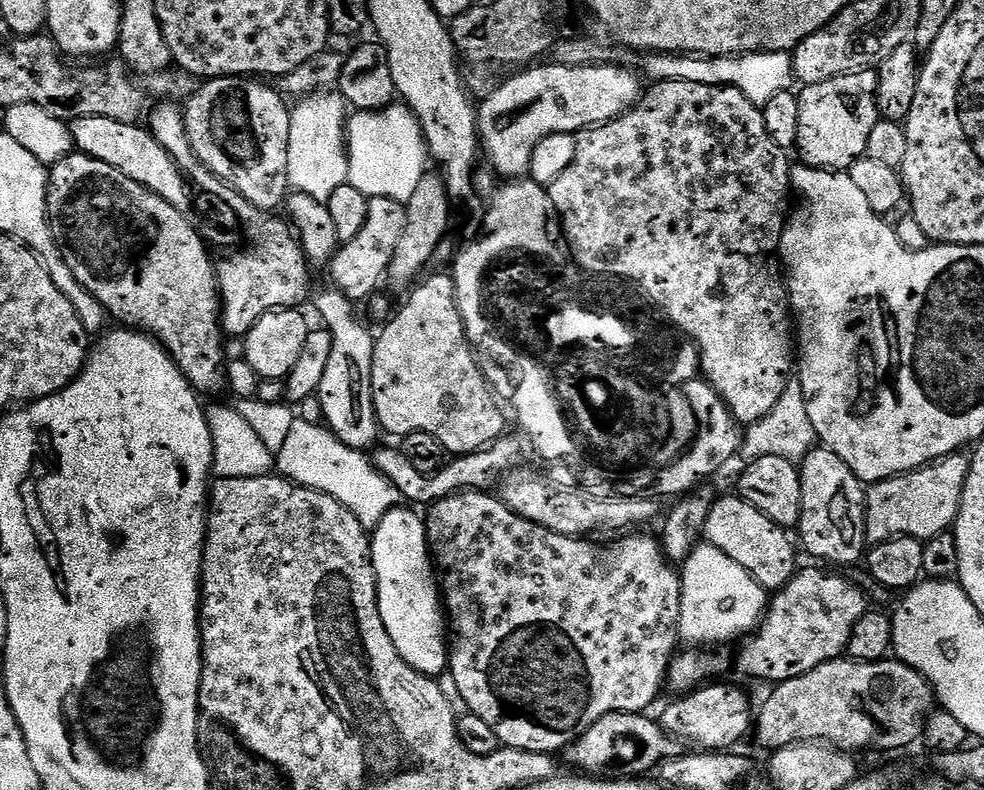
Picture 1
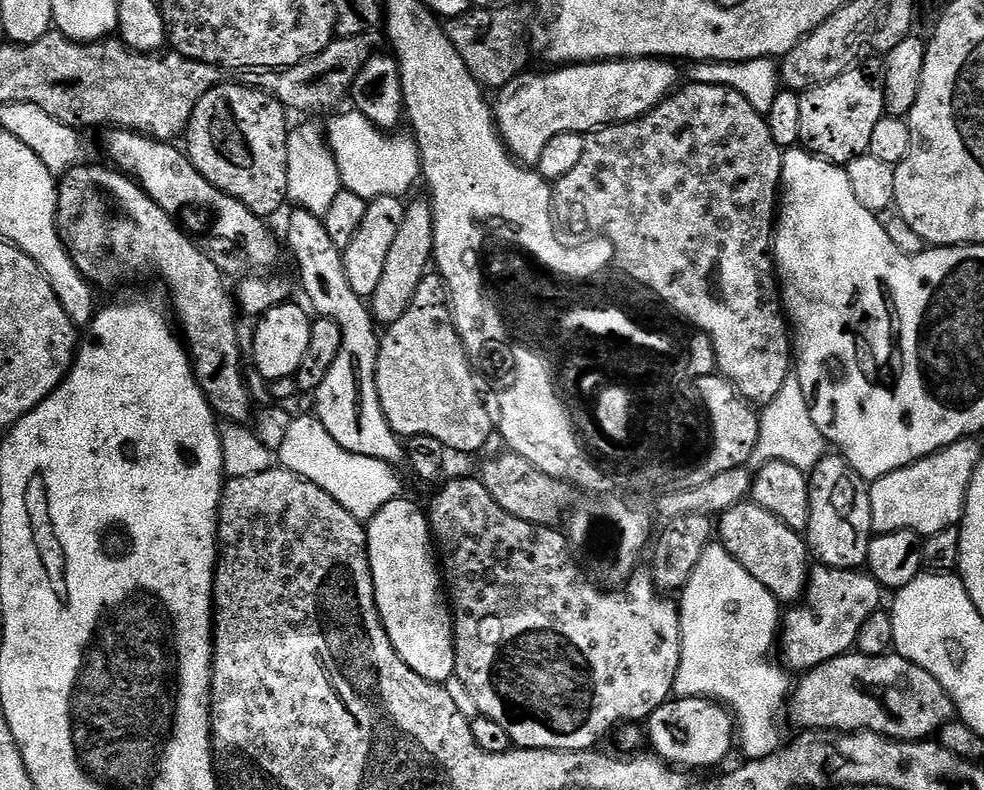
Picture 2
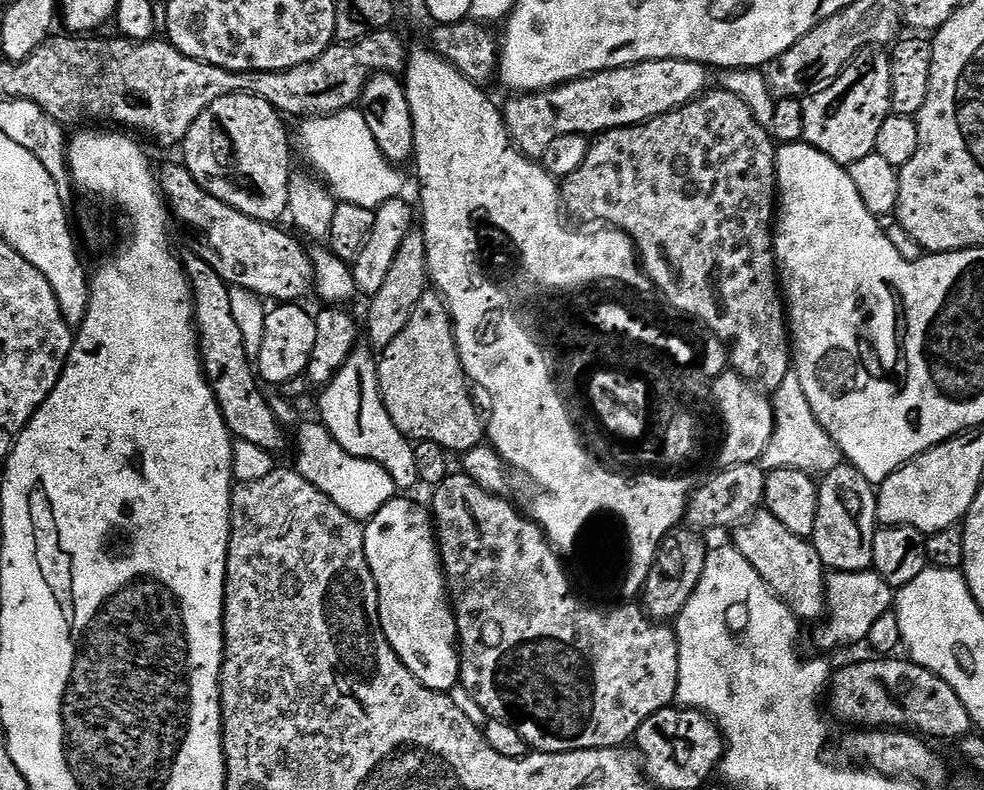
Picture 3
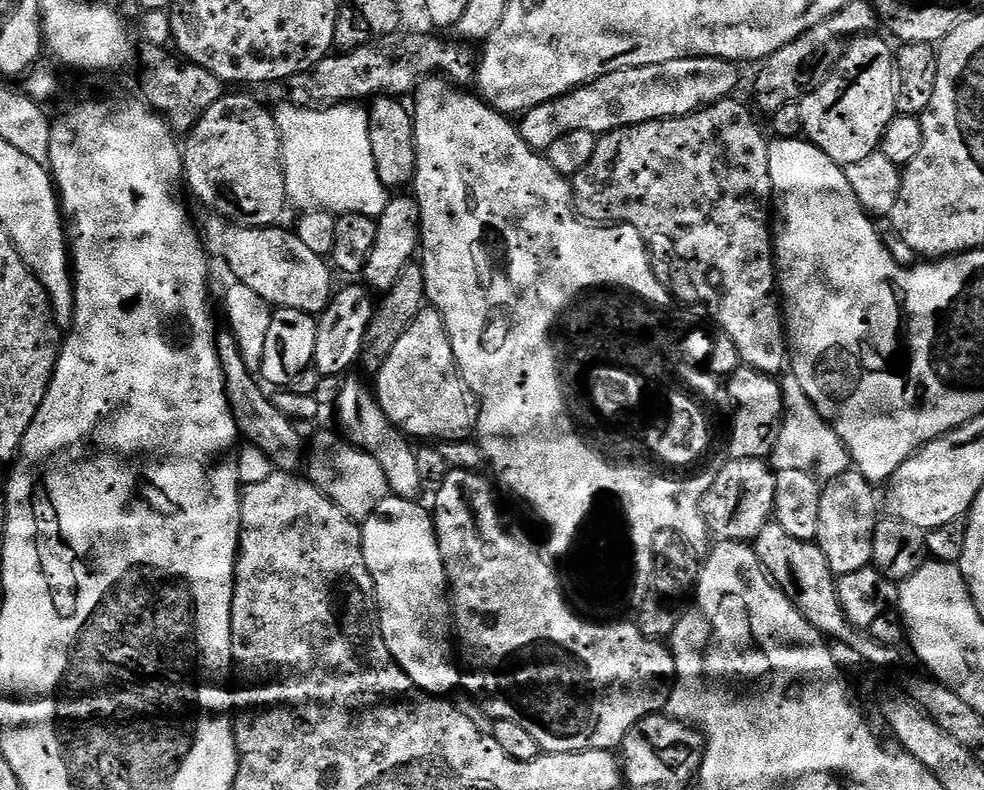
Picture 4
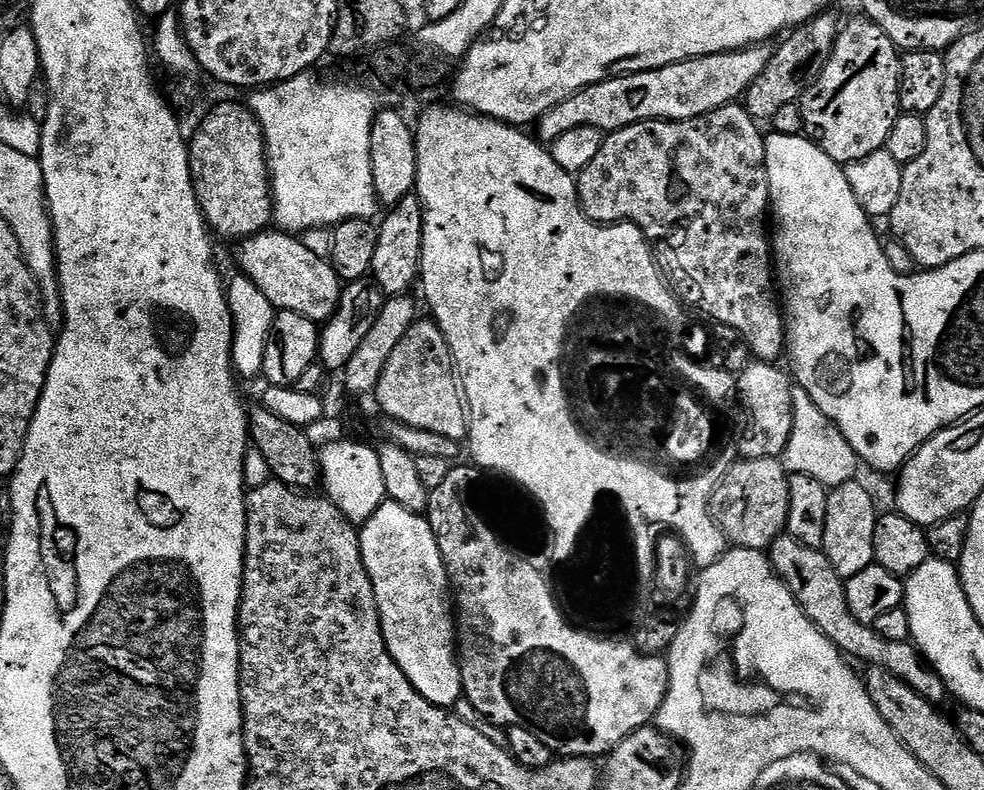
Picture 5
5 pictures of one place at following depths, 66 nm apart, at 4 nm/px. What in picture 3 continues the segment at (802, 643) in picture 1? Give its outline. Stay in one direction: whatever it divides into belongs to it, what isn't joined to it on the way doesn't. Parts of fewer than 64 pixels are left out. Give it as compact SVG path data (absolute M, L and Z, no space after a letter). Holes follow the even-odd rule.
M829 571L826 576L826 619L816 632L816 644L820 648L844 648L859 640L860 643L867 641L874 622L893 608L894 590L877 572Z

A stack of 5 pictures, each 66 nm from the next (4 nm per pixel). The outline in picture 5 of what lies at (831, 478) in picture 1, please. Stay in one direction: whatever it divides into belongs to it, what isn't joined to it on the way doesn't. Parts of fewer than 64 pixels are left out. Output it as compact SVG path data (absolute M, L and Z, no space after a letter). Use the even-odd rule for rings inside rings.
M859 479L848 480L842 486L831 489L826 502L826 538L822 550L826 554L830 566L834 566L834 570L842 578L862 574L862 570L866 570L866 566L870 566L874 562L874 526L878 509L876 509L875 502L872 501L871 494L860 483Z

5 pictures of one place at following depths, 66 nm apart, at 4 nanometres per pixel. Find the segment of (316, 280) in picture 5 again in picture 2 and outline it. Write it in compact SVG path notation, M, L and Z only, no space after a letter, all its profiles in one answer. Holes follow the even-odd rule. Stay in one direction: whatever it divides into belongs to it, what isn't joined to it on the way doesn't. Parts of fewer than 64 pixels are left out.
M108 128L105 133L104 152L113 160L111 163L125 176L131 176L153 202L162 206L162 210L166 210L166 214L170 214L173 218L180 218L187 208L205 208L212 215L212 236L220 244L207 245L206 251L208 257L220 267L225 277L247 278L253 274L268 274L275 269L272 267L280 260L281 241L279 244L275 234L264 225L267 223L261 217L255 216L242 202L238 202L238 198L230 198L230 194L206 182L206 178L202 178L202 174L194 166L187 151L180 149L179 152L175 143L156 140L152 136L143 136L141 132L131 132L125 128Z

